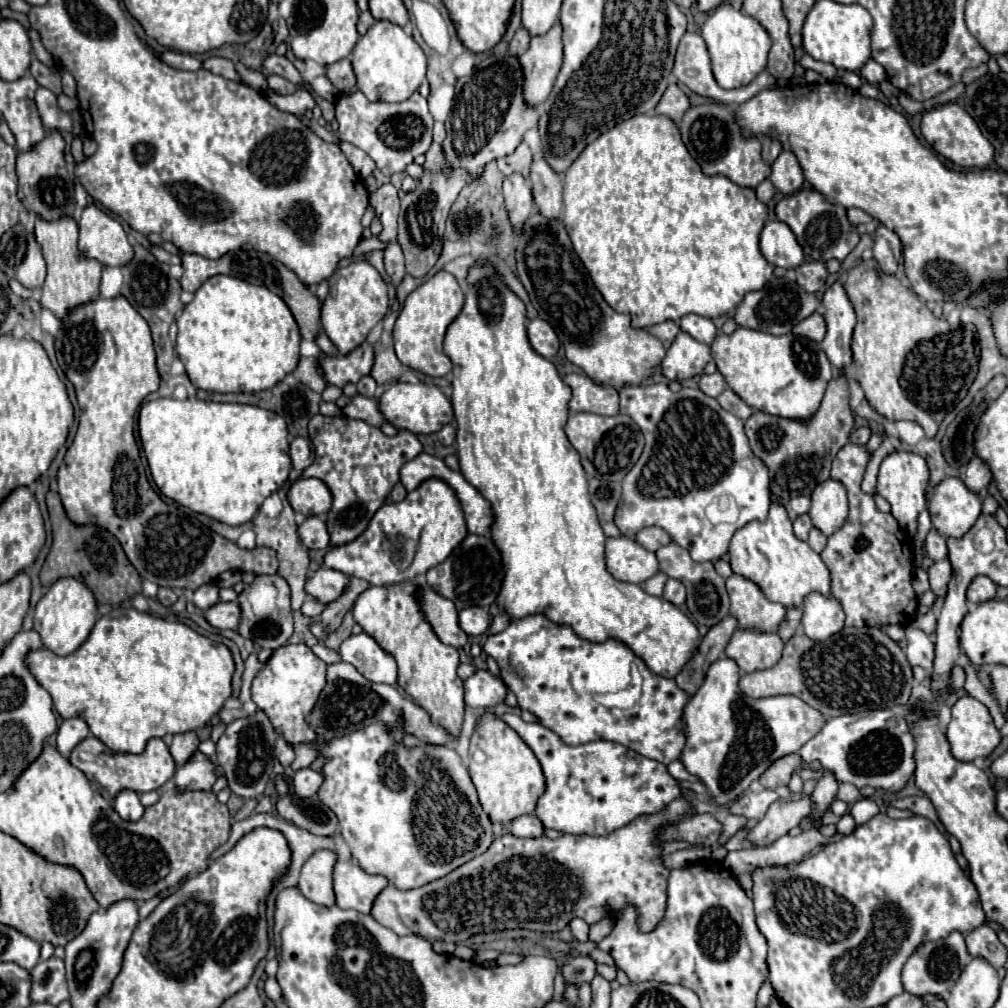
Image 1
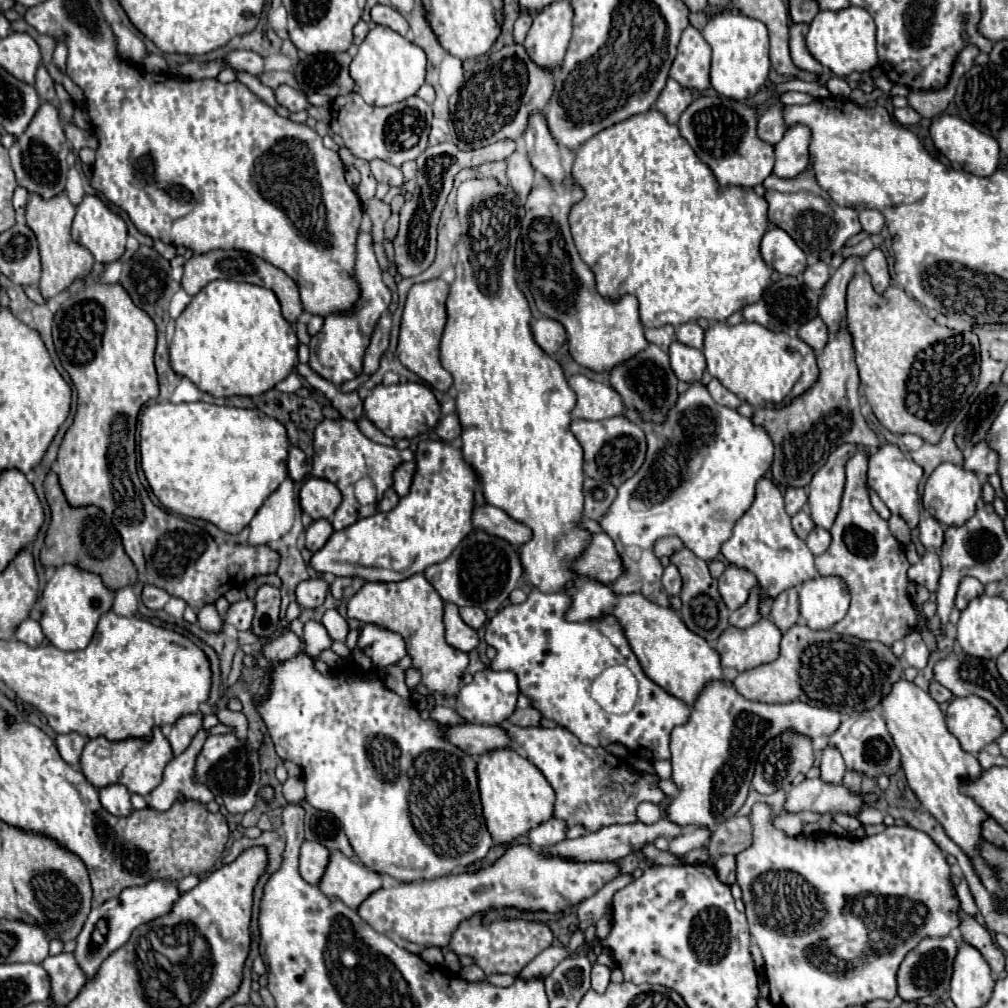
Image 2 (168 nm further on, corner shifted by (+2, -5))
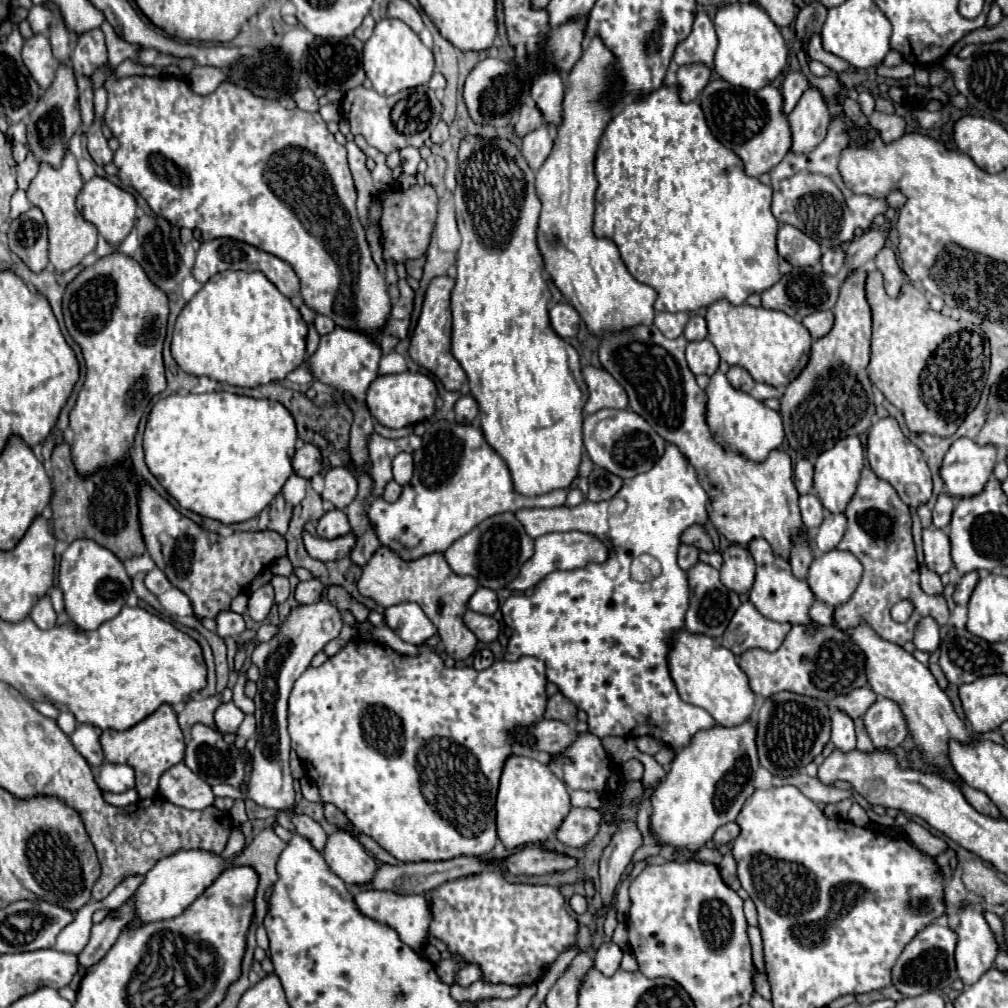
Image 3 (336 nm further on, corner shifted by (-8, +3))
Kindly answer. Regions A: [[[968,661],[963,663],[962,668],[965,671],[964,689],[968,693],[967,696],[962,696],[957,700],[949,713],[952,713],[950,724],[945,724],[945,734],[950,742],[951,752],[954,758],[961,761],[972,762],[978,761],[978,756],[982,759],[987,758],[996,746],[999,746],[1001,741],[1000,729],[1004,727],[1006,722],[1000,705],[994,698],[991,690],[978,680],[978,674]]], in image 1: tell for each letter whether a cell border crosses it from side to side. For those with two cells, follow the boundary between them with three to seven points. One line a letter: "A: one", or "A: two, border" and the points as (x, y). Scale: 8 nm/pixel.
A: two, border (968, 695), (975, 697), (988, 709), (993, 725), (998, 731)

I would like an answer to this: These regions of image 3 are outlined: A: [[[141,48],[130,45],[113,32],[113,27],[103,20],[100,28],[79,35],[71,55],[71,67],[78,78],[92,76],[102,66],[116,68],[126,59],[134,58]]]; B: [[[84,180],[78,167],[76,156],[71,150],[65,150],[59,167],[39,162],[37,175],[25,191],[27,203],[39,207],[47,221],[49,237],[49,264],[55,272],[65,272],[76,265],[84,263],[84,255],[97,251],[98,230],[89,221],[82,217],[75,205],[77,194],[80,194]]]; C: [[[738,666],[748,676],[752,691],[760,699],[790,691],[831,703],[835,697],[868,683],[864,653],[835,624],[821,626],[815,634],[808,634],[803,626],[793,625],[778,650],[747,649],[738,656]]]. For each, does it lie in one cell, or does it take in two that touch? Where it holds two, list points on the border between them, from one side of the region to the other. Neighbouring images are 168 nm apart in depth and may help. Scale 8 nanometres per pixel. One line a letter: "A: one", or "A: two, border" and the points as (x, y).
A: two, border (100, 28), (103, 34), (108, 64)
B: one
C: one

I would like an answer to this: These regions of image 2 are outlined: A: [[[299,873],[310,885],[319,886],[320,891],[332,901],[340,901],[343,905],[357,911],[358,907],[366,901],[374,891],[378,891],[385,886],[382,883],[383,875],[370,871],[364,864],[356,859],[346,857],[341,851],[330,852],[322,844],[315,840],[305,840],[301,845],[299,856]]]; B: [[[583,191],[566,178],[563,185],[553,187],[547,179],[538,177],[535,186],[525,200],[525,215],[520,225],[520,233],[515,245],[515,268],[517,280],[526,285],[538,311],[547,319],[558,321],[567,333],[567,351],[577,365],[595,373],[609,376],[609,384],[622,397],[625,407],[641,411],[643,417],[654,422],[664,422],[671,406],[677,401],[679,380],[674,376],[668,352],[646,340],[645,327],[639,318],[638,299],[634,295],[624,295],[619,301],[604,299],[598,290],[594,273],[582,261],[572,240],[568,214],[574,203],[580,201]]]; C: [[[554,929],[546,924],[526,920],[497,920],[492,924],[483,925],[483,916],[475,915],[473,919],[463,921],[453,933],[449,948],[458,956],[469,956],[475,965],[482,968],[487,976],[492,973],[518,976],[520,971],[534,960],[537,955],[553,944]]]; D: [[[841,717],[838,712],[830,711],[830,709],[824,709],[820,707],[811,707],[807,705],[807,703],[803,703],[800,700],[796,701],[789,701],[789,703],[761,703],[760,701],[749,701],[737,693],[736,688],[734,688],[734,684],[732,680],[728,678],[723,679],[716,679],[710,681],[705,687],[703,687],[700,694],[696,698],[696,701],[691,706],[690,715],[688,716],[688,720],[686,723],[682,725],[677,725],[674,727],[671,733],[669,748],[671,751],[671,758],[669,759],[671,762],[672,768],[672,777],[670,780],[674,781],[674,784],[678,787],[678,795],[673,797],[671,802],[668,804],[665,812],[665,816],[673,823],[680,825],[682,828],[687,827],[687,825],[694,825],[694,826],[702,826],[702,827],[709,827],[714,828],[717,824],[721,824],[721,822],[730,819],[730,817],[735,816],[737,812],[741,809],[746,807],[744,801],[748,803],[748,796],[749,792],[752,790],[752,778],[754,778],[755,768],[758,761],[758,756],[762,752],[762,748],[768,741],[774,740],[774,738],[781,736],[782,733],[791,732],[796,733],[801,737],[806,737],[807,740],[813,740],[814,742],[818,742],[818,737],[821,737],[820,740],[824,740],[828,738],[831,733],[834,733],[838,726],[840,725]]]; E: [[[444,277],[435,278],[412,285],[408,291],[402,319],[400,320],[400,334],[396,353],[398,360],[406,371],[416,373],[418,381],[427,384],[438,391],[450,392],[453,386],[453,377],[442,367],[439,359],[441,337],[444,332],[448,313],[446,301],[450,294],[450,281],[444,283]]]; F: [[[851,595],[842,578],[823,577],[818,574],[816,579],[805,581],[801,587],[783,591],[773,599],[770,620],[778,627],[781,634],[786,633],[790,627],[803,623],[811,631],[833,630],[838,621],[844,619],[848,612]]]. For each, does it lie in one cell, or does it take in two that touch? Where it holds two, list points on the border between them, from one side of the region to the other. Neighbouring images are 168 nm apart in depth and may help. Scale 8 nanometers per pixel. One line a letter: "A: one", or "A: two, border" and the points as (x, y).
A: two, border (331, 852), (329, 854), (329, 861), (318, 883), (319, 885)
B: two, border (649, 343), (644, 350), (618, 364), (608, 375)
C: one
D: one
E: one
F: two, border (798, 589), (798, 606), (800, 622)

